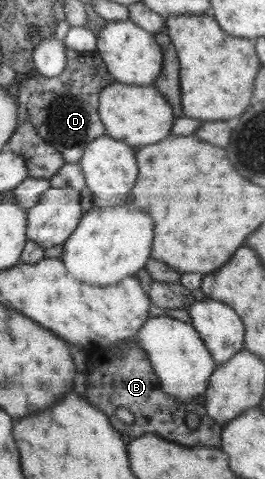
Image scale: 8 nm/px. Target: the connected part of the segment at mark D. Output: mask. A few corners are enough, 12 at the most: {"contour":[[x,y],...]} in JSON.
{"contour":[[97,49],[66,50],[56,78],[18,86],[30,122],[66,163],[105,134]]}

